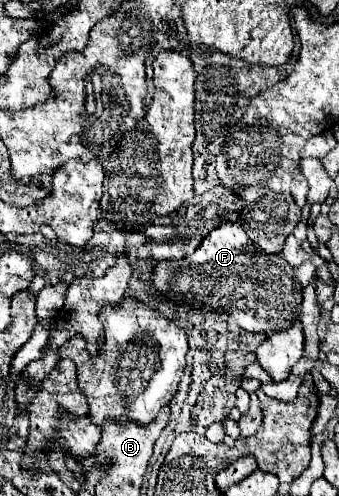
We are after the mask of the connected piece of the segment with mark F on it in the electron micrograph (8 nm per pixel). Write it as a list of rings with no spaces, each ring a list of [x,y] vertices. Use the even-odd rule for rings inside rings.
[[[221,225],[201,241],[201,247],[197,247],[193,255],[171,265],[169,261],[155,263],[151,271],[151,289],[129,289],[127,297],[137,297],[137,301],[143,301],[143,305],[159,309],[159,313],[165,315],[169,321],[181,325],[187,331],[189,339],[205,339],[205,335],[209,335],[209,327],[215,325],[215,319],[229,317],[233,327],[245,329],[249,333],[271,333],[289,329],[289,325],[293,325],[301,313],[303,287],[297,281],[293,267],[285,263],[281,255],[269,255],[269,261],[253,261],[253,257],[245,257],[249,249],[255,247],[241,225]]]

